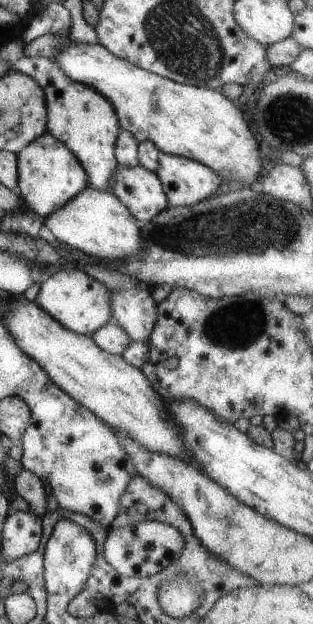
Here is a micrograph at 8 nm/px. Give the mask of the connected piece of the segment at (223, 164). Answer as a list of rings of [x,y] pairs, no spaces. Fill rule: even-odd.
[[[65,43],[64,47],[52,57],[60,68],[74,82],[81,82],[102,93],[108,102],[114,105],[121,130],[128,131],[138,142],[152,141],[164,154],[181,156],[195,160],[218,173],[226,182],[238,182],[250,186],[254,192],[260,192],[262,156],[260,146],[244,120],[242,111],[225,97],[222,91],[213,91],[208,87],[185,85],[145,71],[124,59],[118,58],[101,44]]]

